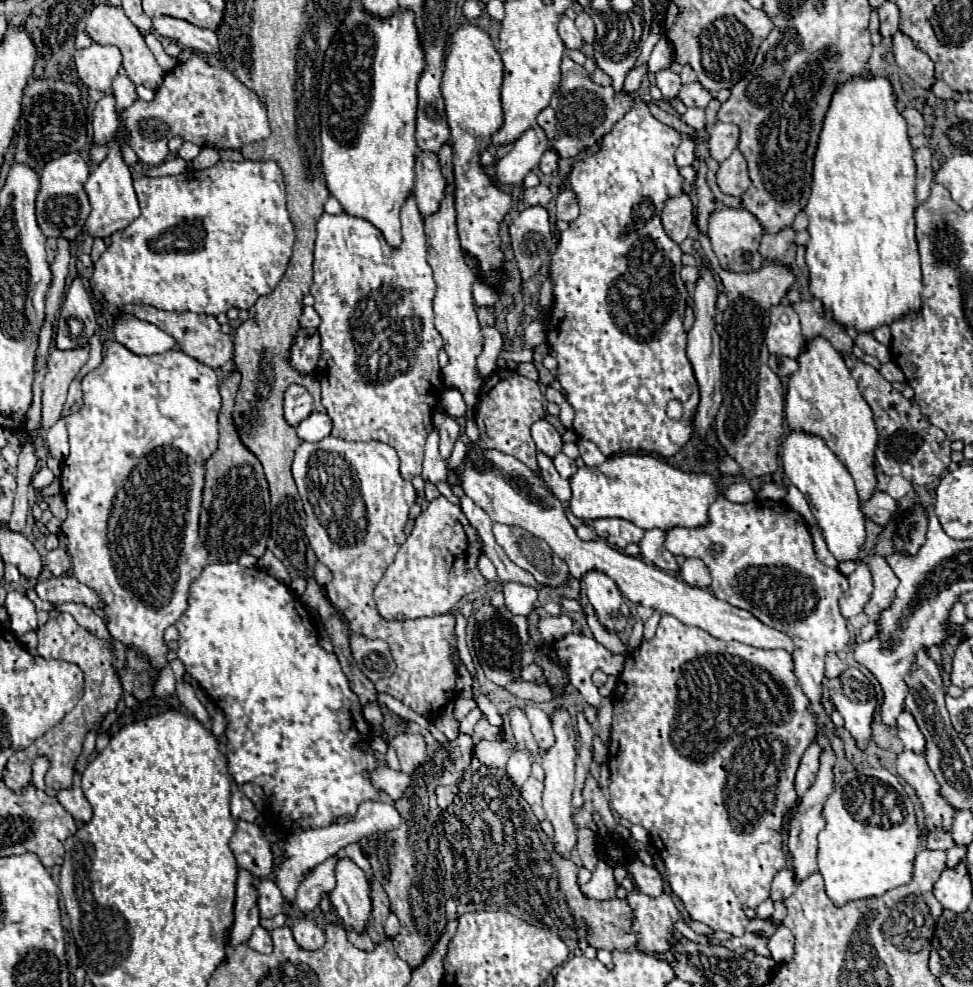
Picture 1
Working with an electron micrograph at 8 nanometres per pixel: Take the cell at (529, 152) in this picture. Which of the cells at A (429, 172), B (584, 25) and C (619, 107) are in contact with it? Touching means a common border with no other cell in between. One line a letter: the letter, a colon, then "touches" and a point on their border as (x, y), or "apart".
A: apart
B: apart
C: touches (546, 134)

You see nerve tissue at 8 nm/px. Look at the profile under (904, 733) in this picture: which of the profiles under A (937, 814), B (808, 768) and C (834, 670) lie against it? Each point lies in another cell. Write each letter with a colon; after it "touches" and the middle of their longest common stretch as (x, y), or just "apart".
A: touches (915, 752)
B: apart
C: apart

